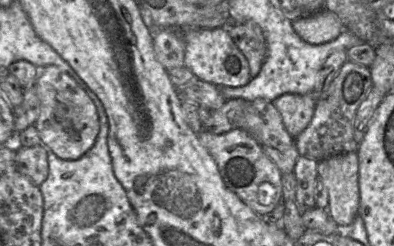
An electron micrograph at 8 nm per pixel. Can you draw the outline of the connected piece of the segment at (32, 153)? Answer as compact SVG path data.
M43 145L19 147L16 149L18 171L41 186L49 174L49 163L46 148Z

